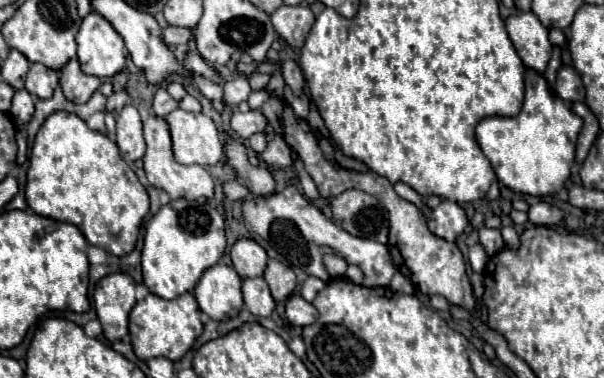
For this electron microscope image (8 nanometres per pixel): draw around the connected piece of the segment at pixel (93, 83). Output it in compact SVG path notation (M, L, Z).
M71 58L59 70L59 84L67 100L75 104L85 104L91 98L91 94L101 86L101 80L95 76L85 76L79 68L77 58Z

